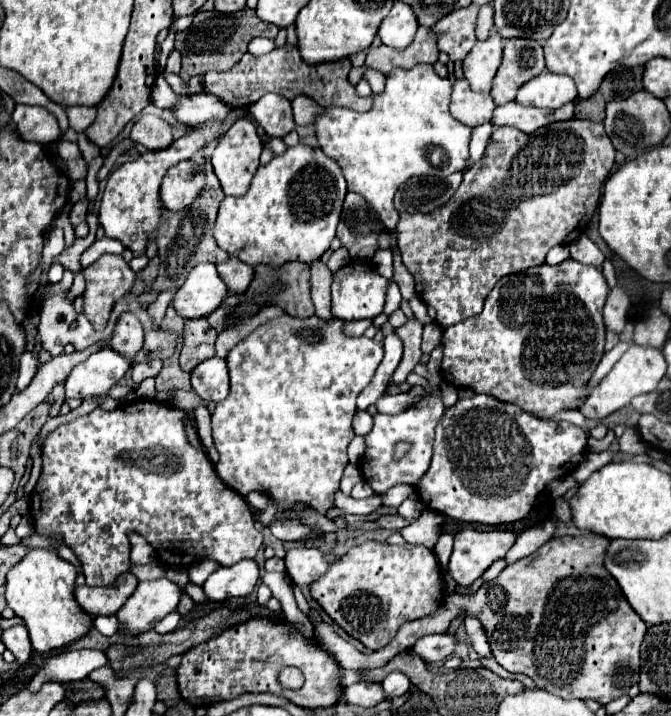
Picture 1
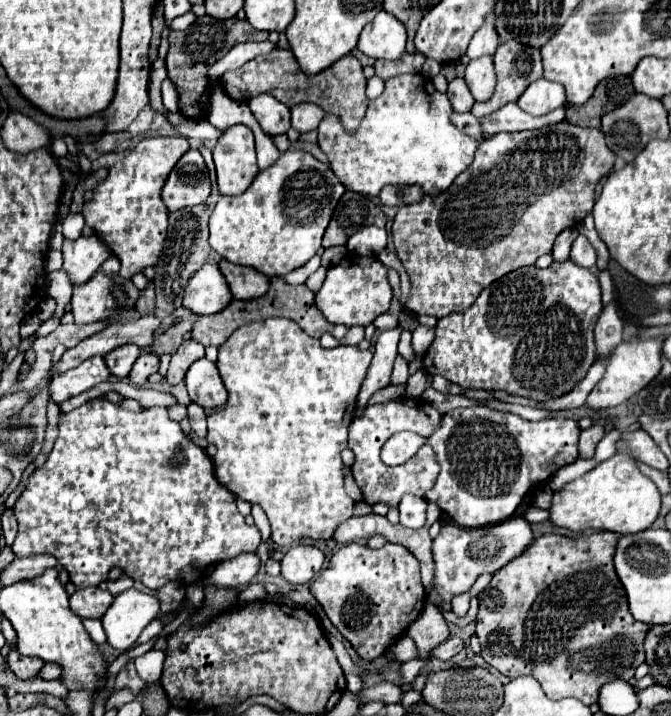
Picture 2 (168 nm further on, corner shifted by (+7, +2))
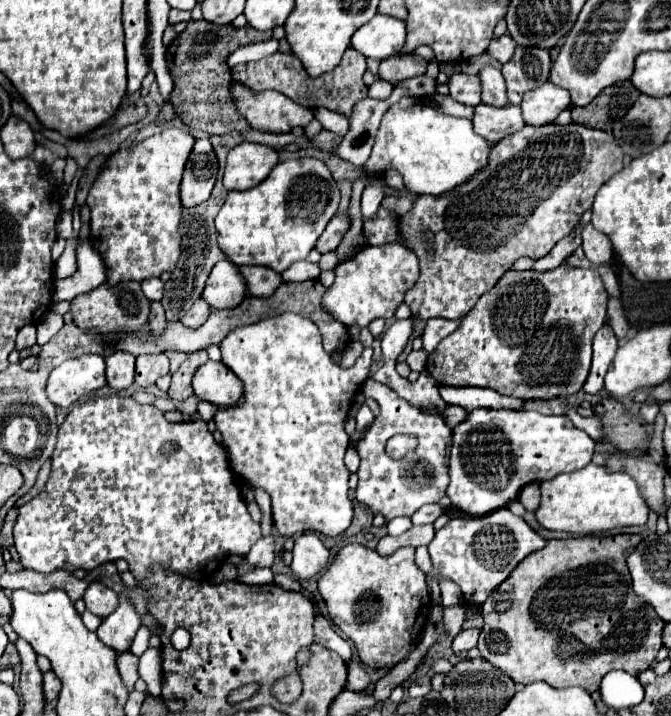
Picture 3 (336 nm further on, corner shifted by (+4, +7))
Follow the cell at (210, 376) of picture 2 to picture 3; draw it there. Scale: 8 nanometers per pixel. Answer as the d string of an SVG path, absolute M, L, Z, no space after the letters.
M210 360L202 364L200 370L196 370L192 386L194 394L200 400L212 402L220 408L236 404L244 394L242 380L222 362L210 362Z

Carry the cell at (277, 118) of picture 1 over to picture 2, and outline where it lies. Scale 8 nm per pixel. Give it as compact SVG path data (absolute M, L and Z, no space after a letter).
M259 95L247 101L251 113L255 115L255 119L259 121L261 129L273 137L279 133L285 133L291 127L289 121L289 107L283 105L281 101L273 99L271 95Z

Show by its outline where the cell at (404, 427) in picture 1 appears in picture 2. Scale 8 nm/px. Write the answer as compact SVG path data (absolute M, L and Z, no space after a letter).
M395 399L379 405L369 405L365 409L365 415L359 419L353 419L349 427L349 447L355 453L355 463L351 465L353 477L363 493L363 501L369 505L375 505L379 501L387 503L389 507L397 507L401 497L405 493L413 493L417 497L423 497L425 491L435 483L439 475L439 465L435 461L435 453L429 445L423 445L409 461L397 467L389 467L381 461L379 449L381 445L397 431L415 431L421 437L429 437L433 429L439 425L441 413L423 399Z

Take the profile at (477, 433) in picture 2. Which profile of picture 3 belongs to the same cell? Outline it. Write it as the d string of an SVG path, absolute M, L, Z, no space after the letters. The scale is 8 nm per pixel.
M476 408L452 430L452 438L448 496L454 506L472 516L504 508L530 482L550 480L562 472L584 468L592 460L596 446L568 416L544 416L530 410Z

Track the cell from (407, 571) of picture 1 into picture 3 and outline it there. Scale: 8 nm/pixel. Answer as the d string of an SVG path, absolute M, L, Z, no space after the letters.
M348 544L320 578L318 590L332 622L356 644L360 660L370 668L394 668L404 660L432 608L426 576L414 562L414 548L400 548L384 558L362 544Z

